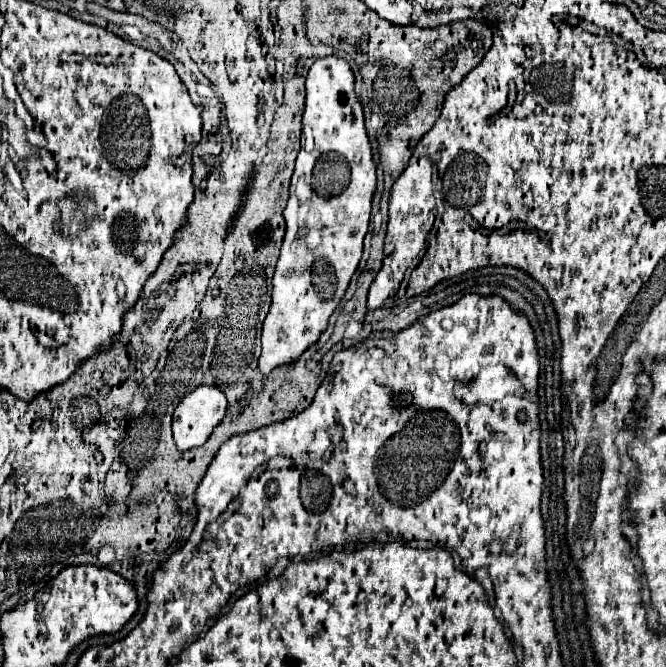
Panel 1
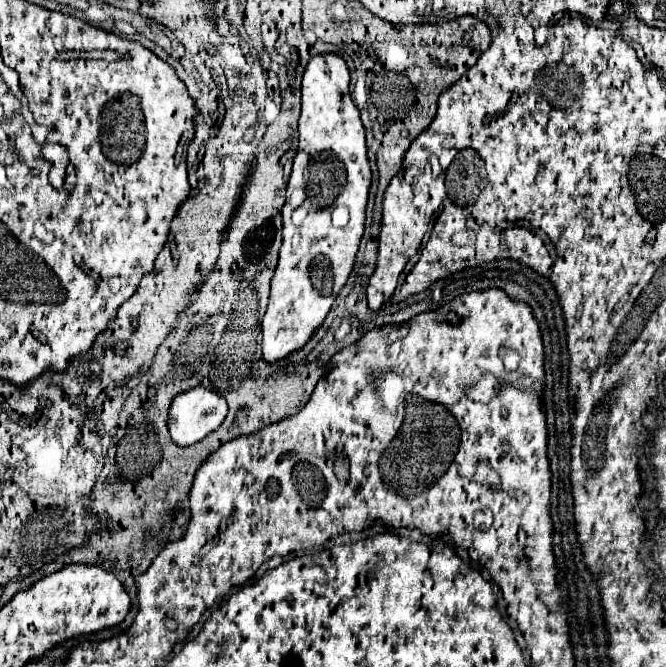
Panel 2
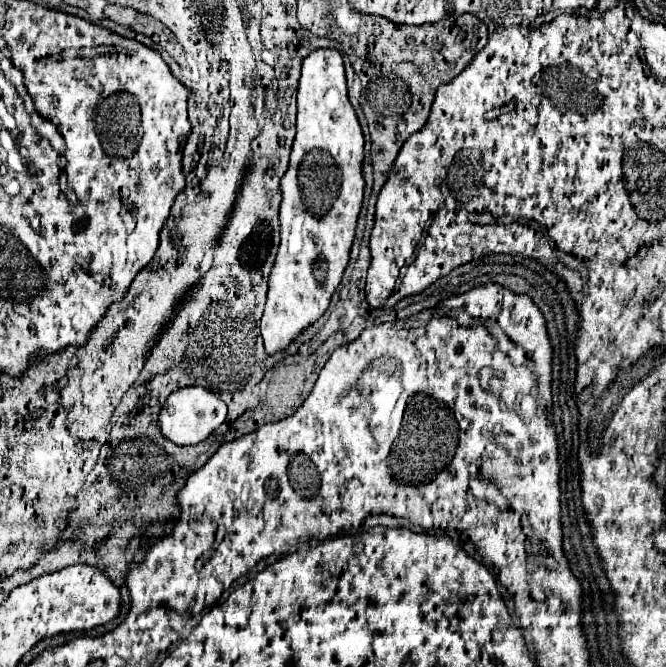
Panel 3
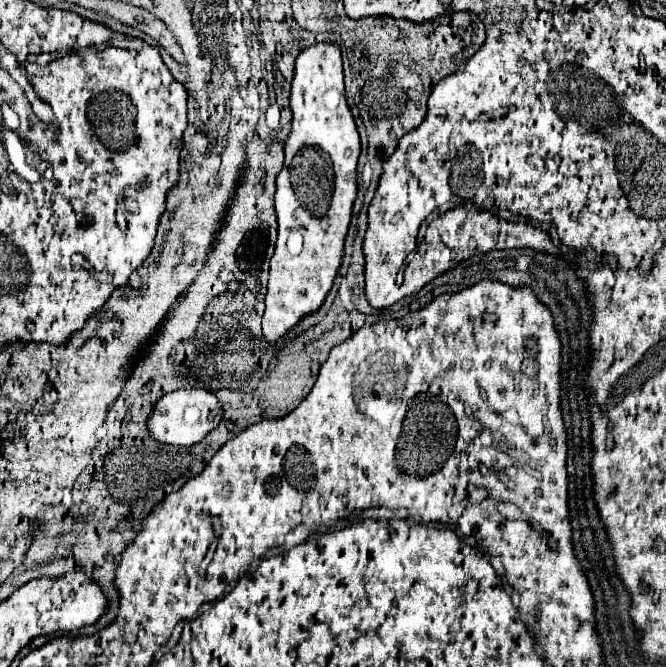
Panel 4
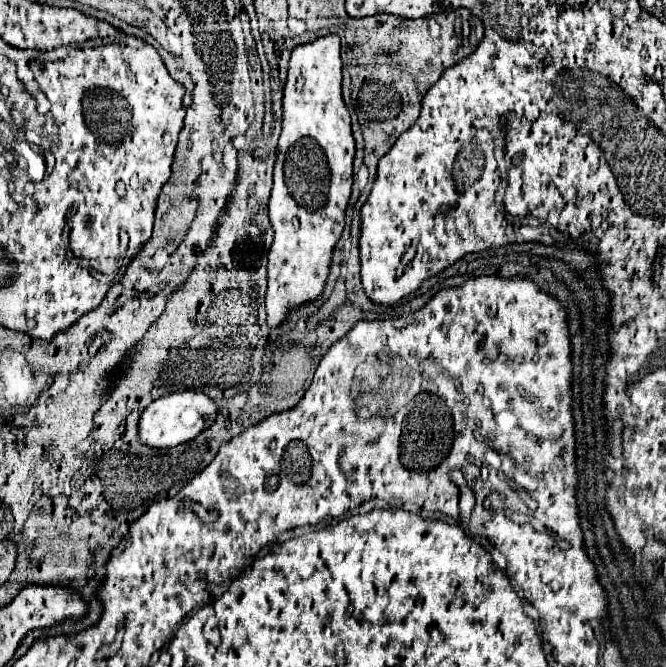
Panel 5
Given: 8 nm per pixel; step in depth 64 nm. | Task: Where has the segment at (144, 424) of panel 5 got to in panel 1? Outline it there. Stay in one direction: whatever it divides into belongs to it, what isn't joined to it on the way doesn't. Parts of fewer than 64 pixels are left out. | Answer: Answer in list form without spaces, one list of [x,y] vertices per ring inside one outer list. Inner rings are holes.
[[[198,386],[174,410],[172,432],[178,450],[202,446],[226,412],[226,396],[216,386]]]

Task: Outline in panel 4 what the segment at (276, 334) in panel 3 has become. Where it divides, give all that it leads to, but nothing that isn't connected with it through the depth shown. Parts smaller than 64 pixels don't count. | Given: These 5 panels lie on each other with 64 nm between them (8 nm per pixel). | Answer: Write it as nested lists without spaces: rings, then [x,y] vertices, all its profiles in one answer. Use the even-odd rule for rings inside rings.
[[[320,42],[302,50],[296,58],[296,74],[292,82],[292,132],[286,142],[284,168],[276,180],[276,216],[278,216],[278,242],[276,252],[270,260],[270,280],[266,294],[266,310],[262,316],[262,334],[270,346],[290,332],[304,316],[316,312],[342,266],[344,240],[352,220],[352,206],[358,194],[358,156],[360,136],[356,130],[354,116],[344,98],[344,74],[342,56],[338,44]]]

